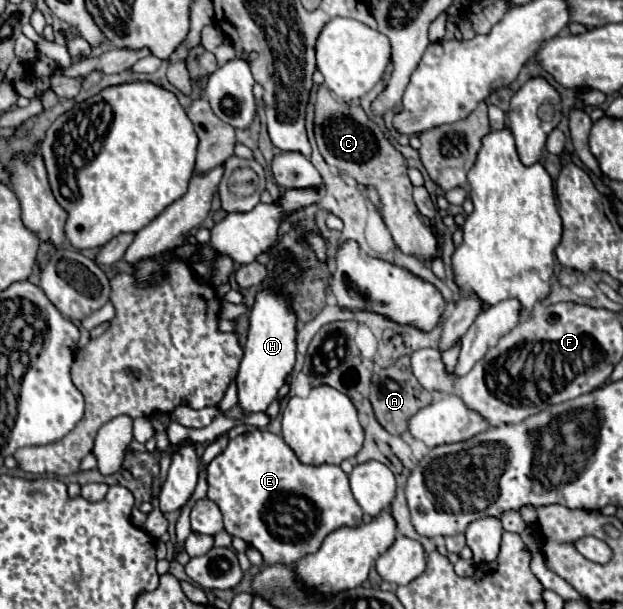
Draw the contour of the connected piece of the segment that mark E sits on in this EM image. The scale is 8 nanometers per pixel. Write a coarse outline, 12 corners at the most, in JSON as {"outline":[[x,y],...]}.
{"outline":[[254,429],[210,461],[224,529],[266,565],[362,523],[338,465]]}

